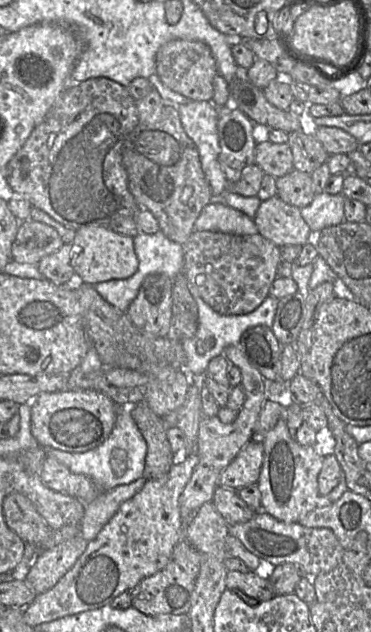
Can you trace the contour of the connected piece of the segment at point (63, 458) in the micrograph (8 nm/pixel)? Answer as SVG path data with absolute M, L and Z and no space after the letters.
M117 405L114 428L98 447L84 453L71 453L51 447L44 449L48 458L55 458L72 473L91 478L106 491L119 485L130 484L143 476L147 443L132 417L130 406Z

